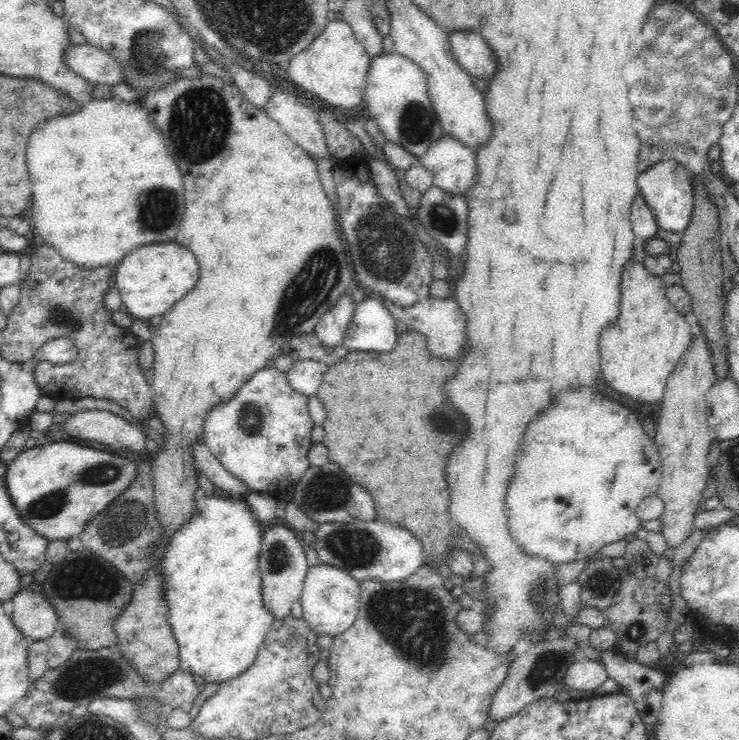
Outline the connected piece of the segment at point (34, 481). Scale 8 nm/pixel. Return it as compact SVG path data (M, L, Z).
M47 442L8 459L4 486L18 516L34 533L49 541L68 540L80 536L88 521L131 484L136 471L130 458L75 443Z

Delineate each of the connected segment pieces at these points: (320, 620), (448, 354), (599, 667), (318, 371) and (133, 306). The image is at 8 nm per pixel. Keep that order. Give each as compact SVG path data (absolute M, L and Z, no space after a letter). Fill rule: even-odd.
M329 564L309 566L301 586L299 604L303 608L303 619L312 630L330 636L340 634L356 620L360 604L359 582Z
M429 296L406 308L390 304L387 310L395 320L404 323L408 330L423 334L427 347L434 355L458 360L465 351L466 317L454 299Z
M578 655L577 659L569 664L564 680L570 688L593 691L608 678L606 669L599 659Z
M300 360L287 370L288 385L292 391L306 396L316 397L322 387L325 366L313 360Z
M174 242L138 246L136 250L128 252L115 267L115 288L120 293L124 313L130 319L143 322L169 312L171 306L188 294L198 282L198 266L194 256Z

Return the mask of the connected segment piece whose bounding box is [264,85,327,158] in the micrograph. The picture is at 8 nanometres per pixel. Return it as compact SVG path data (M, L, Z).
M274 86L264 106L265 113L280 124L286 136L313 158L327 155L325 132L318 113L305 100L296 98L288 87Z

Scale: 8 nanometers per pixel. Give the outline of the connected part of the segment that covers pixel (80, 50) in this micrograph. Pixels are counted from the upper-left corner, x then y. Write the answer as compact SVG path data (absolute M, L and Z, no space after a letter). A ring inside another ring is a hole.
M86 43L64 50L61 61L68 70L92 85L115 85L122 78L118 63L108 53Z

